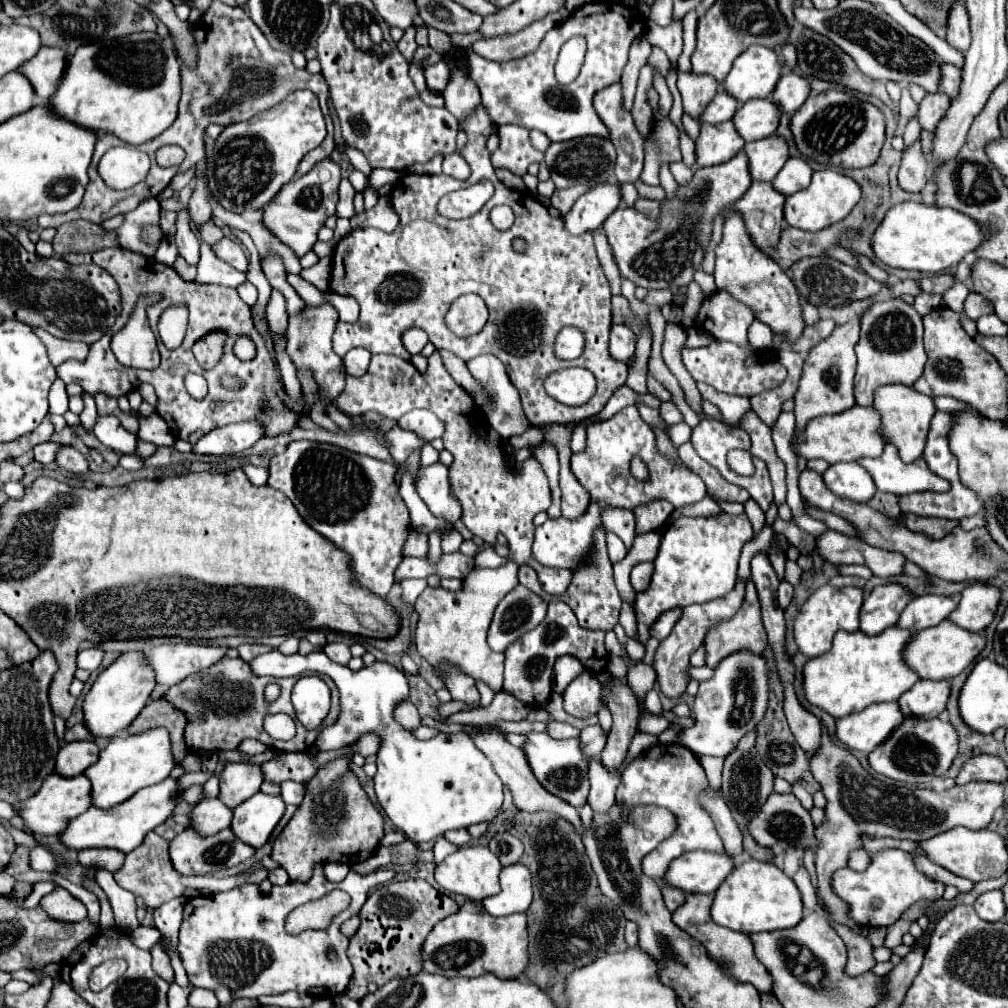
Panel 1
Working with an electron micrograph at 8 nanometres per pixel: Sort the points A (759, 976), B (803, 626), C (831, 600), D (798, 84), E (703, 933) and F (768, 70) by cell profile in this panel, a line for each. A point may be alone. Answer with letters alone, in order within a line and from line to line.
A E
B C
D
F

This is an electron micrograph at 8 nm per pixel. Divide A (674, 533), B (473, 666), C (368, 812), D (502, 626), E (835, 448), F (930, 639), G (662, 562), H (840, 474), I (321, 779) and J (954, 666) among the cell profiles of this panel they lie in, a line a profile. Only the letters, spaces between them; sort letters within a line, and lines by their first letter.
A G
B
C I
D
E
F J
H

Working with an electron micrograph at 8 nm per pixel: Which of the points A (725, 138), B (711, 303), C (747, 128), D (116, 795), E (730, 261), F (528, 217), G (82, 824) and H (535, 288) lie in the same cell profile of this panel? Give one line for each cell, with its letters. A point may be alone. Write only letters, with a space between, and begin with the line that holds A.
A
B
C
D
E
F H
G

